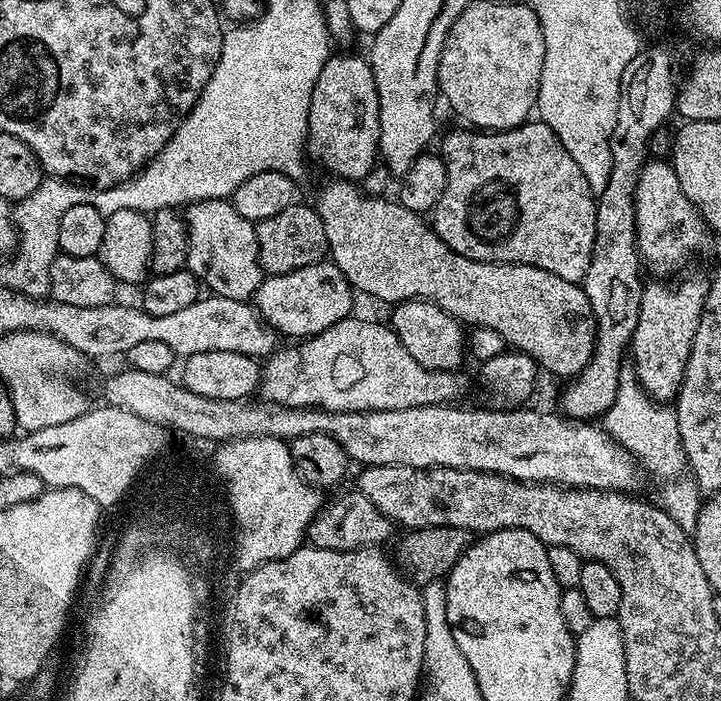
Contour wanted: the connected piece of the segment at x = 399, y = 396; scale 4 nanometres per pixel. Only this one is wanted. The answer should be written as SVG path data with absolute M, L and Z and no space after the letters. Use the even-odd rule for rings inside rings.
M359 315L347 316L342 322L334 322L317 336L309 336L292 342L289 348L281 347L267 357L262 364L259 395L267 403L283 408L321 408L324 412L381 412L382 410L406 410L431 404L451 405L459 396L468 392L468 380L463 371L442 372L426 370L414 362L410 350L402 346L387 323L375 324L372 320L359 320Z

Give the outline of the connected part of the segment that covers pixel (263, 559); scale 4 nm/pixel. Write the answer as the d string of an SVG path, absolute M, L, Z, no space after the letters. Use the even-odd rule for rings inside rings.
M243 436L223 441L218 450L218 474L227 503L229 500L232 506L236 522L236 560L244 570L294 554L294 550L305 543L308 527L326 503L325 497L320 497L323 496L321 489L309 484L296 469L291 447L276 436Z

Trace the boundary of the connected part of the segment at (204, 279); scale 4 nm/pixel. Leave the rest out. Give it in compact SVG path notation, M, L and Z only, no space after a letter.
M200 200L197 204L187 205L186 227L187 271L194 273L201 285L213 296L251 301L260 283L266 279L258 258L256 224L242 218L236 205L228 200Z

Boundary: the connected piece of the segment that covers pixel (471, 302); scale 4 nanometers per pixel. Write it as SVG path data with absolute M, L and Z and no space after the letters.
M339 178L329 181L321 190L320 197L314 200L314 207L326 230L331 263L342 270L357 293L369 292L387 306L395 306L404 300L428 300L449 312L461 325L498 330L505 345L524 352L552 376L571 378L588 365L596 349L596 319L580 284L566 282L566 278L558 278L558 274L550 274L550 270L542 270L538 266L487 264L466 258L450 250L421 213L406 210L406 206L395 199L365 196L353 181Z

